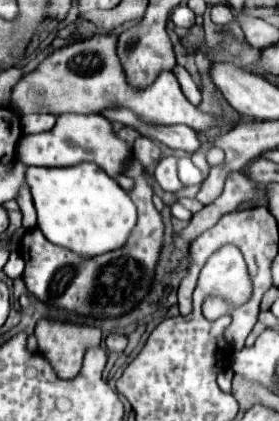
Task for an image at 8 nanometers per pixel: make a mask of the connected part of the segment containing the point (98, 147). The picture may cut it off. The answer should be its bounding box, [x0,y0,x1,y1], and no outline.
[16,113,133,179]

